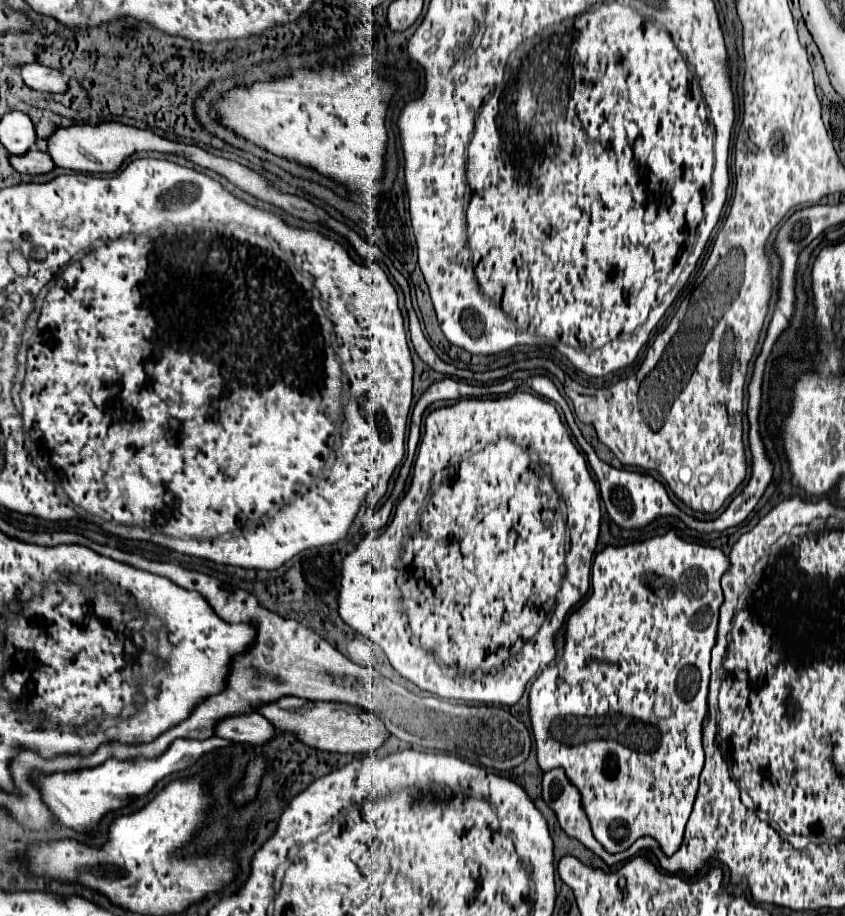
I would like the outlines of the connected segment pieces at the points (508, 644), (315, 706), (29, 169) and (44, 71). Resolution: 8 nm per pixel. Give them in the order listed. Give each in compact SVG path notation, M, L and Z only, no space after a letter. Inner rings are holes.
M515 391L515 393L511 393L511 395L505 395L505 399L503 399L503 397L499 397L499 399L461 399L461 401L457 401L455 405L433 409L433 411L427 415L427 419L425 419L425 433L423 433L421 445L419 445L419 455L417 455L415 465L413 465L413 485L411 485L411 489L405 493L403 499L399 499L397 507L395 507L395 515L393 515L393 519L387 523L387 527L380 531L368 533L359 542L357 547L355 547L355 551L351 551L349 555L343 557L343 561L341 561L341 587L339 587L339 595L337 595L337 613L339 613L339 617L341 617L351 629L355 629L357 633L361 633L363 637L367 637L367 639L373 641L375 645L379 645L379 647L383 649L383 653L387 655L387 659L391 661L391 665L393 665L405 679L409 679L411 683L415 683L419 689L429 691L429 693L435 693L435 695L439 695L439 697L443 697L443 699L477 701L477 703L489 703L489 705L515 705L515 703L523 697L525 687L527 687L527 683L531 681L531 677L535 677L539 669L543 669L545 665L549 665L549 663L557 657L555 635L563 627L567 615L569 614L569 611L571 611L571 607L575 607L575 605L587 595L587 591L589 591L589 571L591 571L591 563L593 563L593 551L595 551L593 547L595 547L595 541L599 539L599 525L601 525L599 487L597 487L593 475L589 473L589 467L587 467L585 457L581 455L581 451L579 451L579 449L575 447L575 443L571 441L569 431L567 431L567 427L563 425L561 417L559 417L559 413L557 413L557 409L555 409L555 405L544 399L539 399L537 395L525 393L525 391ZM507 443L515 443L515 459L513 459L513 453L511 453L511 457L507 457ZM475 459L477 459L477 465L483 467L481 479L479 479L479 475L467 475L467 467L465 467L465 471L461 469L461 465L475 465ZM563 501L565 501L565 507L567 507L567 521L565 521L563 511L561 511L561 503L563 503ZM437 571L443 571L443 575L437 577L437 575L435 575ZM395 583L397 583L397 587L399 587L399 591L401 591L403 611L399 611L399 591L395 591Z
M283 697L277 703L269 703L267 707L259 709L259 713L267 717L271 723L275 723L275 727L279 727L281 731L293 733L309 747L323 751L371 753L379 749L389 737L389 731L373 713L367 713L347 703L321 703L305 701L299 697Z
M31 149L27 155L19 155L19 157L11 157L11 165L19 171L19 173L27 173L27 175L45 175L49 171L55 169L53 159L39 151L39 149Z
M39 63L23 65L21 77L31 89L37 89L37 91L45 91L45 93L65 93L67 91L67 81L63 73L57 69L39 65Z

